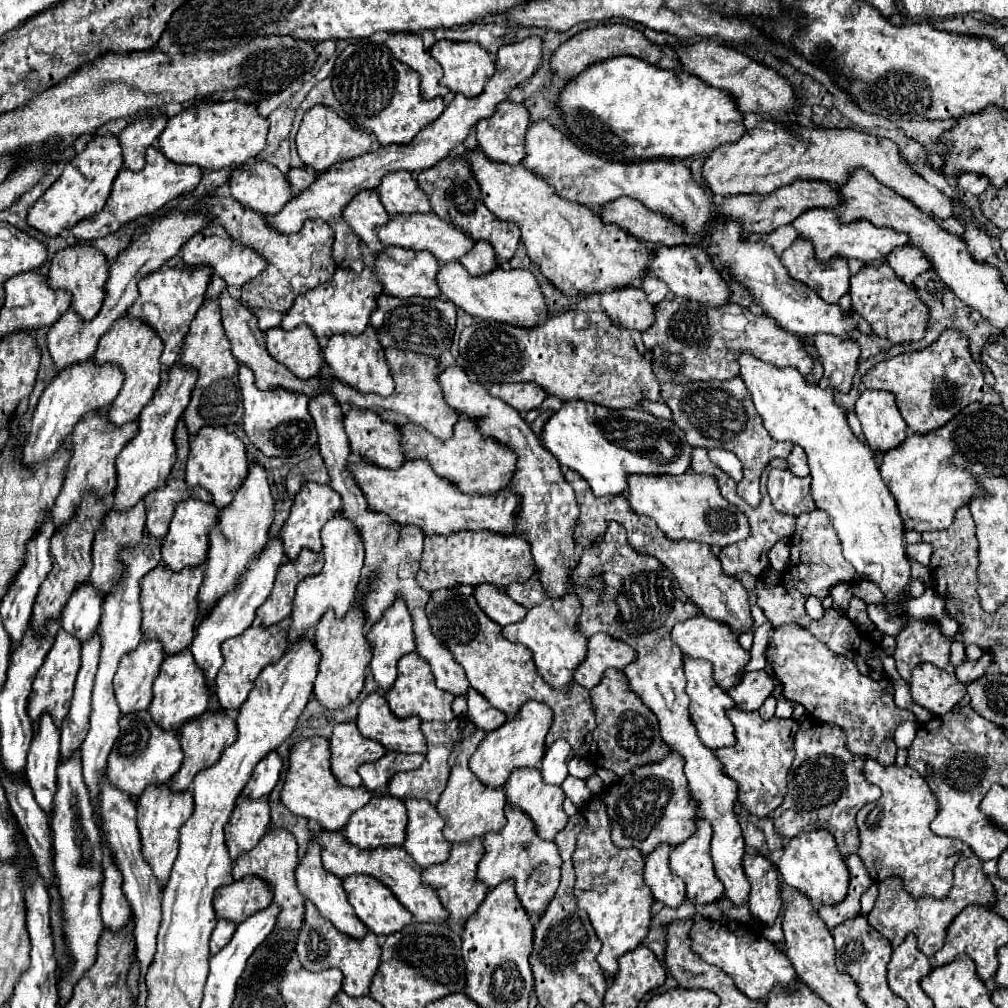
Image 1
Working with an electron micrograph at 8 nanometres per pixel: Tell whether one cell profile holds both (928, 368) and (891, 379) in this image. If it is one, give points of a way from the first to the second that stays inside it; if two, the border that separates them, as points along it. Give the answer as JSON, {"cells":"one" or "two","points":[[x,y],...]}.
{"cells":"one","points":[[894,382]]}

